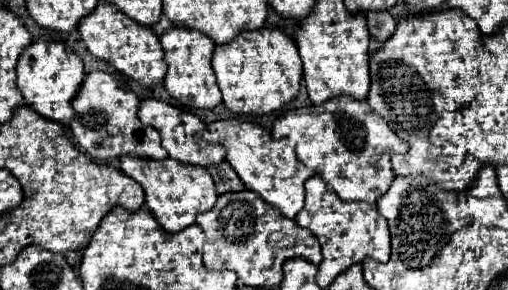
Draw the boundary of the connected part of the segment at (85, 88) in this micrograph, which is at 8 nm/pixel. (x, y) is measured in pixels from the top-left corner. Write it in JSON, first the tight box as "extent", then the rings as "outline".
{"extent":[71,71,167,161],"outline":[[[93,71],[85,77],[77,97],[73,99],[77,115],[71,123],[71,133],[77,147],[81,147],[93,161],[111,161],[125,155],[153,161],[167,159],[167,153],[161,147],[159,131],[143,125],[137,117],[139,97],[133,91],[123,89],[121,83],[123,81],[117,75],[105,71]]]}

